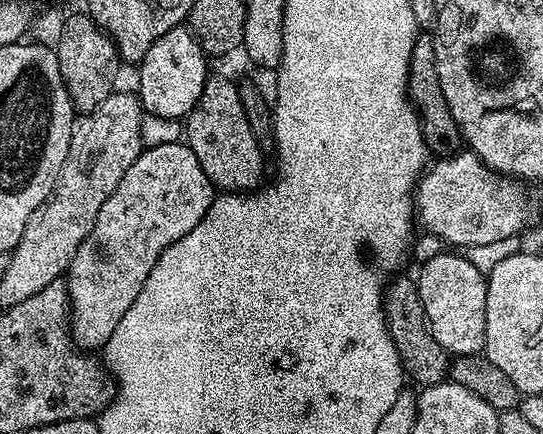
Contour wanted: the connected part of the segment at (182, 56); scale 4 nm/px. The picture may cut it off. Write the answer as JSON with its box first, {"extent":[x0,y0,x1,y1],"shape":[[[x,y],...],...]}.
{"extent":[138,27,210,118],"shape":[[[181,27],[166,31],[150,51],[138,63],[140,69],[140,104],[148,115],[166,118],[187,118],[202,95],[204,80],[210,75],[209,58],[204,48],[196,41],[191,28]]]}

